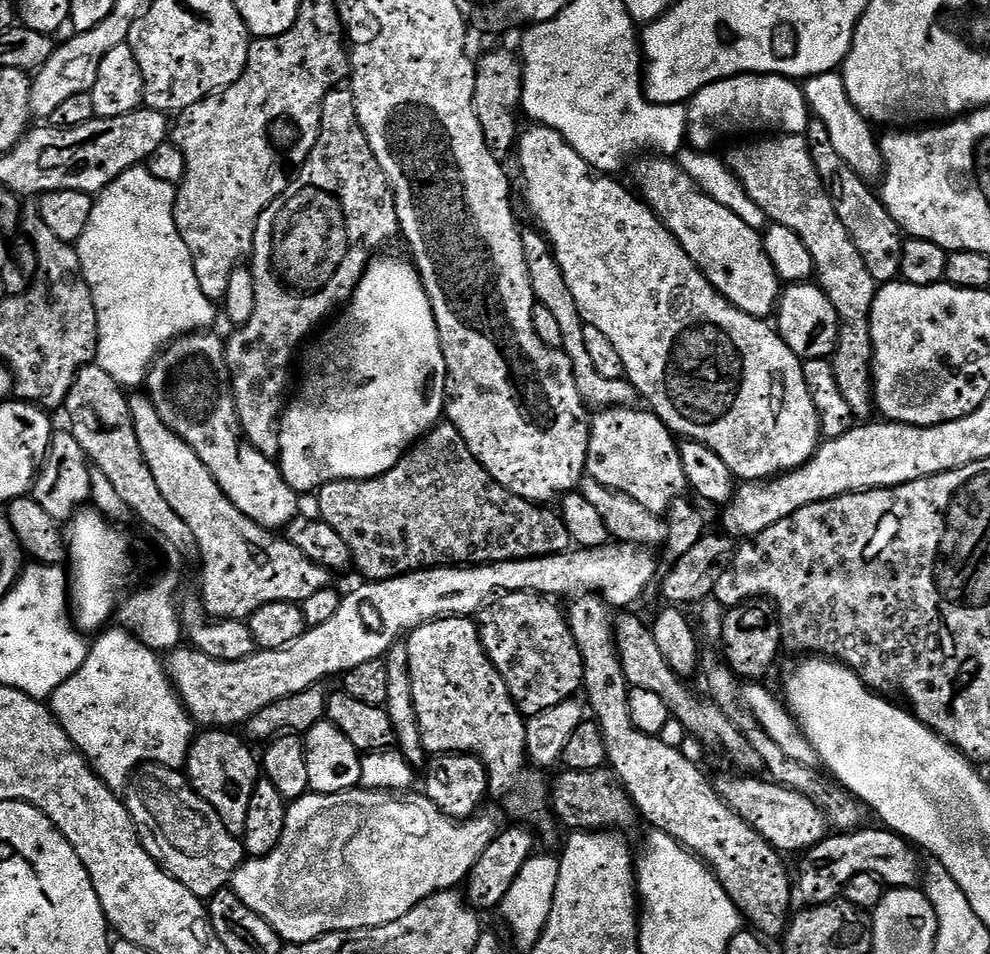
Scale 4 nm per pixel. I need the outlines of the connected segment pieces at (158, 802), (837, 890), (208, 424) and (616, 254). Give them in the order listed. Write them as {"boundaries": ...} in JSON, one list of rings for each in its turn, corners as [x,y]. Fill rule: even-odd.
{"boundaries":[[[[148,766],[135,773],[127,788],[128,813],[132,816],[142,846],[150,854],[150,858],[159,862],[161,868],[165,868],[175,880],[182,882],[182,886],[186,886],[186,890],[190,890],[195,896],[210,898],[231,885],[232,875],[246,859],[244,845],[237,837],[230,834],[230,830],[226,830],[226,826],[222,826],[222,818],[218,818],[214,806],[210,806],[210,802],[206,802],[193,790],[183,771],[172,766]]],[[[861,826],[855,832],[829,834],[821,844],[816,844],[803,853],[800,864],[800,877],[794,880],[794,888],[805,900],[805,905],[829,904],[843,893],[846,882],[854,874],[873,872],[884,881],[889,889],[915,888],[922,880],[922,867],[917,849],[897,832],[890,832],[883,827],[867,828]]],[[[201,330],[172,341],[152,362],[146,373],[146,392],[157,410],[171,428],[192,447],[194,454],[202,458],[206,470],[218,482],[218,486],[255,524],[269,530],[287,529],[288,523],[297,519],[301,497],[284,480],[276,460],[268,460],[250,441],[244,439],[240,431],[240,419],[236,403],[232,397],[232,377],[228,374],[226,344],[208,330]]],[[[533,123],[524,133],[519,133],[514,144],[514,156],[520,159],[520,176],[524,179],[524,200],[528,203],[530,211],[536,215],[539,231],[545,240],[552,245],[552,253],[566,278],[566,286],[570,286],[570,294],[574,294],[574,306],[578,306],[578,314],[584,319],[585,324],[594,326],[606,334],[609,342],[618,349],[622,358],[624,375],[631,382],[641,401],[645,400],[647,407],[655,412],[656,417],[663,422],[677,437],[684,440],[697,440],[704,444],[726,466],[730,466],[733,477],[744,482],[766,480],[773,476],[779,476],[785,472],[792,472],[815,454],[822,443],[820,435],[820,423],[818,414],[814,410],[814,402],[810,402],[810,390],[806,390],[806,378],[802,378],[802,361],[796,357],[794,350],[786,346],[780,333],[767,319],[759,316],[751,316],[742,310],[738,310],[726,297],[716,291],[715,286],[696,268],[695,262],[682,250],[682,246],[670,234],[670,230],[660,219],[652,213],[652,209],[640,199],[639,195],[631,187],[623,188],[616,181],[617,177],[596,171],[592,165],[558,134],[558,130],[545,128],[544,125]],[[628,314],[630,322],[634,320],[634,314],[640,314],[640,352],[628,352]]]]}

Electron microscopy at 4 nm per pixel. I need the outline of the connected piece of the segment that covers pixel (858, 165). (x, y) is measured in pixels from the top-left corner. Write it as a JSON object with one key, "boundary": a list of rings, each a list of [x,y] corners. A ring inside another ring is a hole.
{"boundary":[[[839,71],[818,74],[807,77],[802,84],[804,97],[808,103],[811,115],[821,120],[826,126],[826,134],[830,134],[830,142],[838,155],[851,166],[859,176],[872,178],[878,172],[877,135],[872,134],[873,125],[864,119],[850,102],[848,91],[844,85],[844,77]]]}

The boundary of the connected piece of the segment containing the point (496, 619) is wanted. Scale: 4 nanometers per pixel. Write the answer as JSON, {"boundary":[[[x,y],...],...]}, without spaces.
{"boundary":[[[505,592],[497,595],[478,616],[482,646],[490,662],[506,682],[516,709],[526,718],[542,714],[573,699],[584,686],[584,663],[578,650],[578,642],[570,630],[567,615],[556,604],[559,603],[534,592]]]}

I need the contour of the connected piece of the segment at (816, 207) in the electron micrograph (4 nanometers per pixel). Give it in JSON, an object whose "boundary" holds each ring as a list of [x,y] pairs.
{"boundary":[[[773,135],[771,138],[756,138],[753,144],[744,144],[741,148],[732,148],[726,157],[726,165],[742,182],[746,194],[758,202],[765,217],[773,224],[790,226],[803,245],[810,252],[816,267],[814,276],[820,289],[834,302],[834,310],[838,310],[840,333],[836,343],[836,351],[830,359],[834,366],[834,378],[842,389],[850,410],[854,410],[857,421],[864,422],[874,412],[874,389],[872,387],[872,303],[876,297],[877,282],[870,278],[870,270],[866,270],[866,262],[862,262],[862,254],[858,254],[858,246],[850,238],[846,226],[842,226],[842,218],[834,210],[834,202],[830,194],[822,186],[822,178],[818,178],[818,170],[814,166],[812,152],[808,149],[808,141],[804,136]]]}

